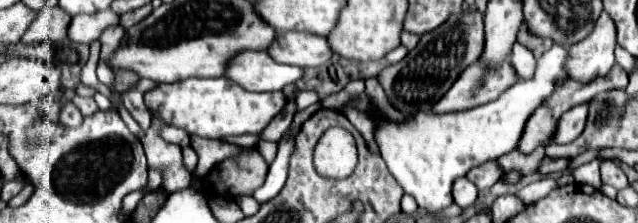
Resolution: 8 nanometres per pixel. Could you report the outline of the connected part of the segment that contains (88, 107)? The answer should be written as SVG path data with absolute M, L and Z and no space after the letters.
M76 95L72 103L82 111L82 115L84 115L84 117L86 117L86 115L94 115L94 113L98 111L98 105L94 103L94 99L92 99L92 97L80 97L80 95Z

